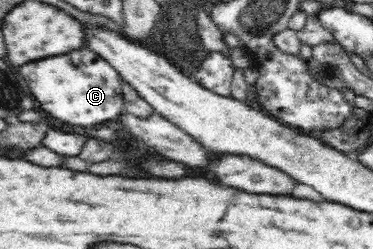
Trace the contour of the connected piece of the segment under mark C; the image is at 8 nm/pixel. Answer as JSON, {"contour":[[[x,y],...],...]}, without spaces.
{"contour":[[[88,46],[68,55],[29,61],[17,70],[40,109],[62,123],[92,127],[124,112],[118,70]]]}

